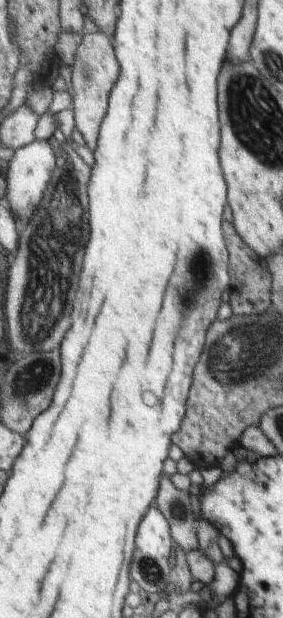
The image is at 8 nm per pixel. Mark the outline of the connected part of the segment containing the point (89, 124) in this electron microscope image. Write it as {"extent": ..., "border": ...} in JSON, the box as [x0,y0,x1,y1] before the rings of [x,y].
{"extent":[71,32,119,150],"border":[[[103,32],[87,34],[77,47],[71,68],[71,81],[75,94],[71,107],[74,110],[75,128],[79,130],[87,146],[95,150],[99,140],[99,128],[107,116],[109,94],[113,90],[113,84],[119,72],[117,60],[113,58],[111,40]]]}

